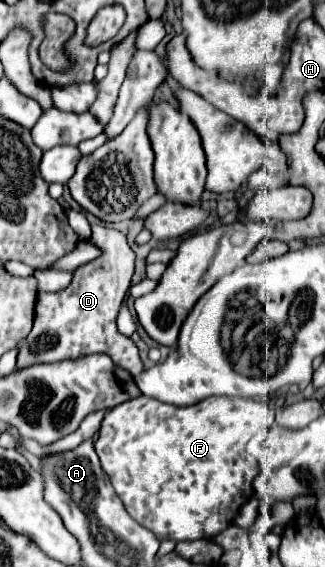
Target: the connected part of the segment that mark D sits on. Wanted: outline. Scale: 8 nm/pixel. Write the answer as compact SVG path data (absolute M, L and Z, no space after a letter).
M104 225L92 227L92 243L104 249L104 255L78 267L72 273L72 283L56 293L40 293L36 301L36 319L28 337L20 343L18 369L34 363L52 363L76 359L90 353L108 355L118 367L132 375L144 371L138 347L116 329L116 315L134 275L134 251L126 243L124 233Z

